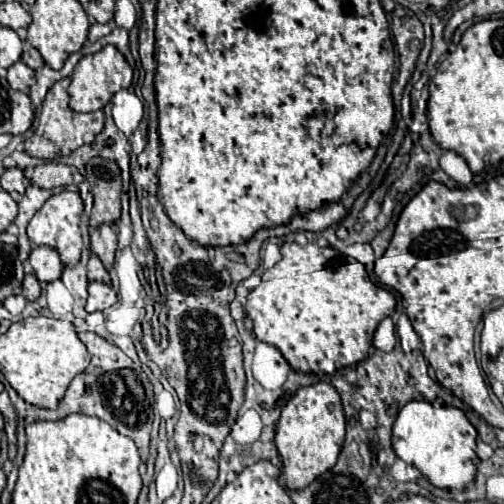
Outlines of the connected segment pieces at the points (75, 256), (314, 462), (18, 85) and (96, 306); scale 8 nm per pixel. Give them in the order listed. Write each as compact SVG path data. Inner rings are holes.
M61 191L49 197L43 207L33 215L27 225L27 235L35 245L49 245L53 247L65 265L79 263L79 255L83 249L81 233L79 233L79 217L83 213L83 199L77 191Z
M323 381L301 387L283 407L275 433L275 445L283 461L285 485L293 491L303 489L309 483L313 483L323 471L331 469L337 463L343 439L345 439L345 415L341 397L335 391L335 387Z
M17 61L15 65L9 67L7 81L9 81L9 85L11 85L13 89L29 91L29 87L35 83L35 71L29 69L23 61Z
M97 281L89 283L89 297L87 297L87 305L85 305L85 309L89 313L103 311L115 303L117 303L117 293L109 285L97 283Z

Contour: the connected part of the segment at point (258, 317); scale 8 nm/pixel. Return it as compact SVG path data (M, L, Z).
M283 243L283 259L261 275L261 285L255 287L245 305L245 313L253 319L253 333L259 341L275 345L289 365L301 373L335 373L341 367L355 365L369 355L371 339L377 325L395 309L395 297L391 291L375 285L365 267L341 255L331 247L319 247L315 243Z

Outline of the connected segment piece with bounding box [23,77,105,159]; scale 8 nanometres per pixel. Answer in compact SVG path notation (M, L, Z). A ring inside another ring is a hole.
M61 79L59 83L55 83L51 87L51 91L47 91L45 99L43 99L43 109L41 109L41 119L39 125L35 129L35 133L23 143L25 145L25 153L31 157L39 157L39 159L57 159L63 155L69 155L71 151L79 149L81 145L89 145L103 129L103 121L105 115L103 111L93 111L93 113L75 113L69 107L69 87L71 79Z

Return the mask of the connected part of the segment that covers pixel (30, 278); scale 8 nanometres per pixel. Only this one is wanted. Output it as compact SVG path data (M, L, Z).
M25 275L25 279L23 279L23 293L21 295L27 301L35 301L39 297L39 293L41 293L41 287L39 287L39 281L35 279L35 275Z

